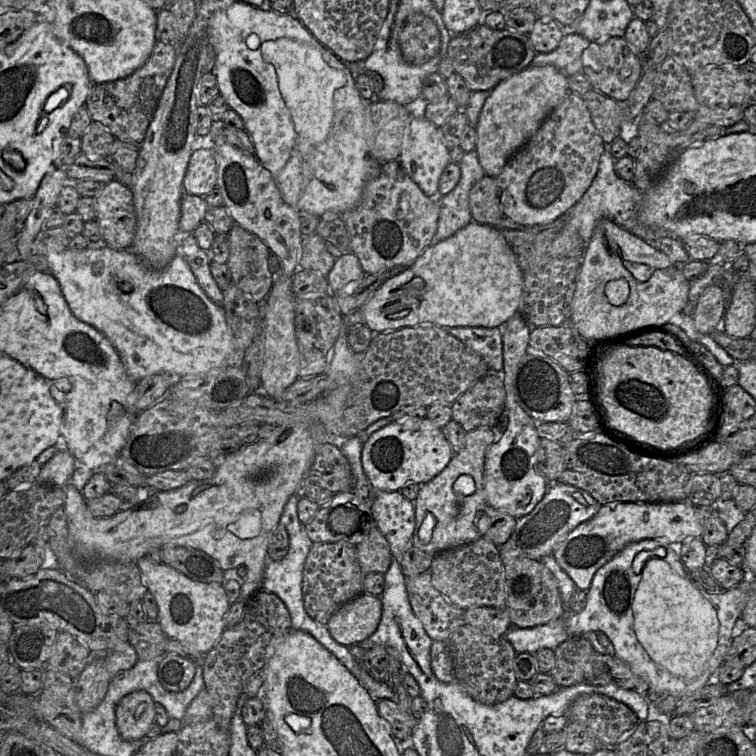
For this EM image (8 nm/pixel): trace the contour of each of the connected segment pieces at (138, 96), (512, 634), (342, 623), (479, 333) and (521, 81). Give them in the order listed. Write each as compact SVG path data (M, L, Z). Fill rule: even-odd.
M157 41L148 60L130 76L93 84L84 104L92 121L101 123L116 139L139 147L173 70L176 53L176 44Z
M566 617L544 625L531 628L511 627L505 638L511 643L517 654L528 652L535 654L542 648L555 650L571 636L565 626Z
M361 594L338 609L327 627L337 642L350 647L375 633L382 612L381 596Z
M442 327L462 341L487 362L490 372L502 374L503 335L502 327Z
M552 65L528 66L499 82L490 91L475 126L478 161L485 174L497 176L569 92L568 76Z

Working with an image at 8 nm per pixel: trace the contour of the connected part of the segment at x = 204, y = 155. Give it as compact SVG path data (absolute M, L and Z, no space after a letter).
M201 148L192 152L183 179L184 194L205 197L217 186L217 163L213 149Z

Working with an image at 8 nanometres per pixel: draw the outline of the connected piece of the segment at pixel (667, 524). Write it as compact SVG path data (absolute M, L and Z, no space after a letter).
M734 499L717 500L711 507L695 506L688 501L611 502L602 505L595 516L572 530L556 547L552 556L577 587L587 590L597 570L631 543L655 539L670 544L701 538L707 509L715 509L718 512L725 523L728 535L746 514L737 507Z

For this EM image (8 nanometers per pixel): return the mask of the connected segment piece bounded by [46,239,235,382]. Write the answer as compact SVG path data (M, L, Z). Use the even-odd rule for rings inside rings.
M101 239L89 243L82 250L47 250L46 258L49 273L58 281L72 314L97 328L110 340L134 382L157 373L184 377L230 367L229 358L233 356L235 340L225 312L202 290L180 252L164 268L152 269L132 250L110 248Z

